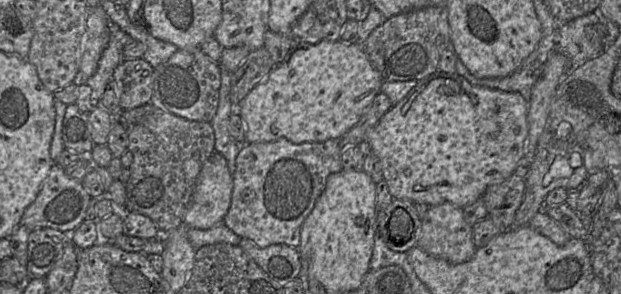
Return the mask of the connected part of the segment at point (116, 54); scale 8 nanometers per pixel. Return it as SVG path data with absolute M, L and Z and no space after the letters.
M109 20L109 41L103 50L94 75L85 80L92 88L93 98L100 100L105 92L107 84L112 80L115 68L125 59L124 46L134 39L123 32L114 22Z

